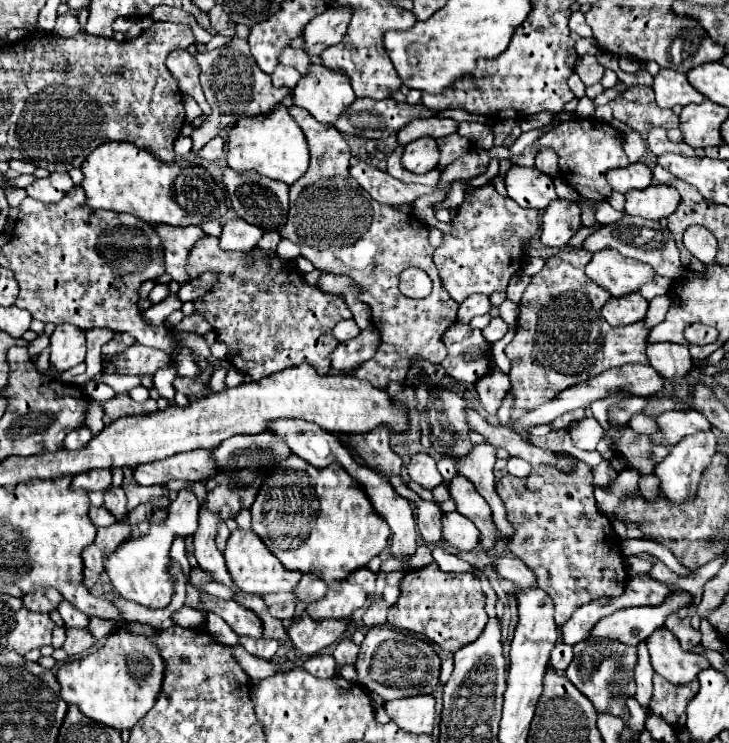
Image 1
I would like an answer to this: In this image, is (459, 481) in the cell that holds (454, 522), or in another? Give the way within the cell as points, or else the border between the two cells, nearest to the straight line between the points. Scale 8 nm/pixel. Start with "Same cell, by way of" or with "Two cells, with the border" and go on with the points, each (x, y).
Two cells, with the border (456, 510), (475, 524), (480, 533), (480, 539)

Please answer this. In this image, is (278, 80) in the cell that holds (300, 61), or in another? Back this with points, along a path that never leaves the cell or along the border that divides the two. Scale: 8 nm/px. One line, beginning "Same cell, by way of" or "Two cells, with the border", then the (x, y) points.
Two cells, with the border (278, 62), (281, 62), (282, 64), (288, 66), (293, 66), (295, 69), (297, 69), (297, 71), (299, 71), (299, 73), (302, 76)

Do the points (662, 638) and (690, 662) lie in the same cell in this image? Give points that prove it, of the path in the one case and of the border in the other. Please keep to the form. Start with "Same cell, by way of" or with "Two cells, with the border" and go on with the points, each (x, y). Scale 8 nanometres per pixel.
Same cell, by way of (675, 653)

